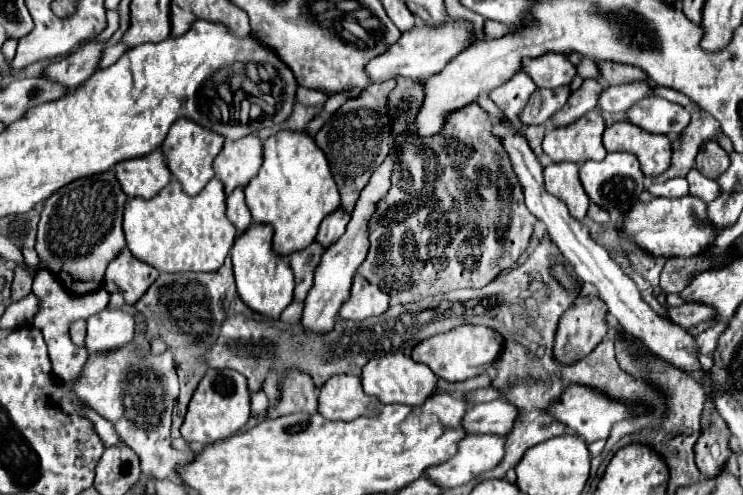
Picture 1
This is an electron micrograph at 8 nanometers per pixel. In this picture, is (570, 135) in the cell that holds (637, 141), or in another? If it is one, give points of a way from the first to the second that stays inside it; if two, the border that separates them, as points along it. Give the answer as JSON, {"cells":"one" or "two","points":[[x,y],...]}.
{"cells":"two","points":[[606,125],[605,131],[602,135],[602,141],[608,153]]}

